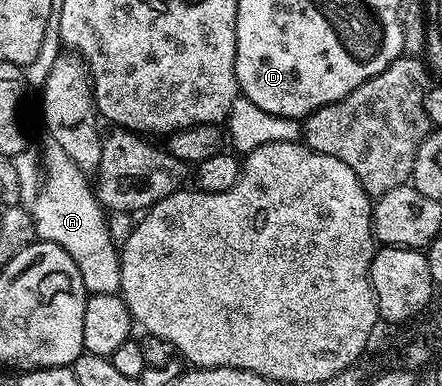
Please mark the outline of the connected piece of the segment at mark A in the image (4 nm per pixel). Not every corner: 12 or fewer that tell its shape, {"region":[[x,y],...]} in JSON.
{"region":[[46,134],[31,206],[36,238],[118,293],[120,252],[88,176]]}

